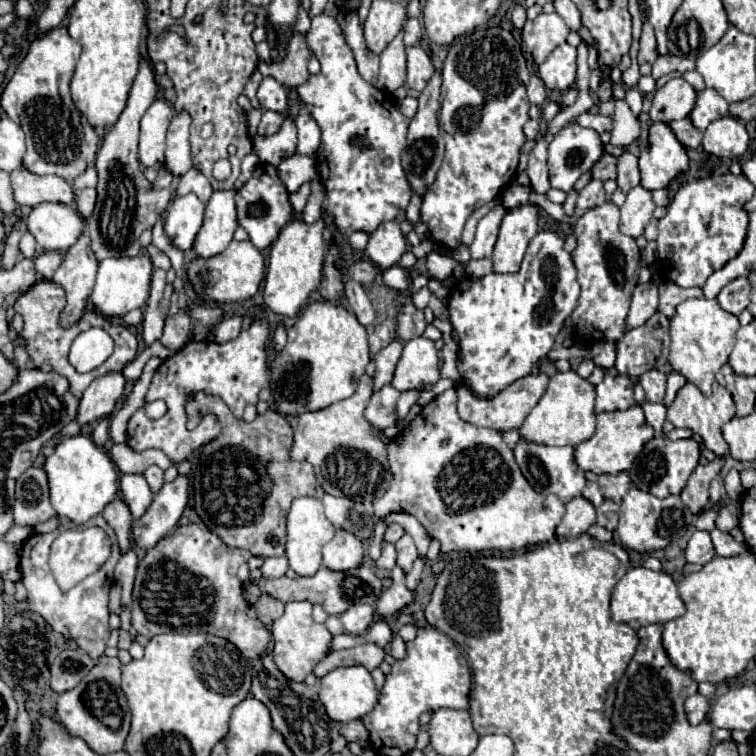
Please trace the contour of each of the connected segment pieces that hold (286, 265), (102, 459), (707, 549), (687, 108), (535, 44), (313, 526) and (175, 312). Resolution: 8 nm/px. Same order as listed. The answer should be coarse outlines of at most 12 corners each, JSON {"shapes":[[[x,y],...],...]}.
{"shapes":[[[326,221],[270,245],[264,303],[296,317],[320,287]],[[84,435],[46,457],[52,507],[82,525],[118,495],[118,471]],[[694,531],[686,563],[706,565],[716,551],[708,531]],[[674,77],[656,89],[650,119],[684,119],[696,103],[694,87]],[[558,13],[526,21],[522,41],[540,65],[566,41]],[[316,497],[286,517],[286,557],[304,577],[322,565],[336,529]],[[170,305],[160,341],[180,351],[190,341],[190,319]]]}

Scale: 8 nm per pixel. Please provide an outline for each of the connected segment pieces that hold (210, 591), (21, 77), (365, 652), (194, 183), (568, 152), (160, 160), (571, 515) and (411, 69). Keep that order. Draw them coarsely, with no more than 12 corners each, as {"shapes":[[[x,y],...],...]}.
{"shapes":[[[196,523],[138,563],[132,627],[210,633],[246,659],[270,631],[246,615],[250,551]],[[66,27],[30,43],[12,79],[24,167],[72,183],[96,159],[70,99]],[[374,643],[332,651],[316,665],[322,679],[328,671],[346,665],[364,665],[372,671],[386,651]],[[198,169],[180,177],[176,195],[196,193],[206,203],[214,189]],[[576,121],[548,149],[550,185],[570,191],[602,155]],[[156,99],[140,123],[138,157],[164,167],[166,129],[174,109]],[[576,497],[556,529],[558,539],[574,539],[596,523],[596,509]],[[408,47],[406,83],[422,91],[434,73],[422,47]]]}

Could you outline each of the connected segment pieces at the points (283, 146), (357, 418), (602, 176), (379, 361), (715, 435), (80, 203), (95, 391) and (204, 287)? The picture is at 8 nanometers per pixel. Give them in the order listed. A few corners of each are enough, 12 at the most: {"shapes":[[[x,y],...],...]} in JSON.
{"shapes":[[[286,117],[270,137],[254,137],[264,163],[278,165],[296,153],[296,125]],[[372,379],[298,417],[292,459],[366,505],[392,481],[390,441],[364,419]],[[604,155],[592,169],[600,181],[616,179],[616,157]],[[394,339],[374,355],[374,391],[392,381],[402,343]],[[688,383],[668,407],[674,427],[692,429],[724,457],[722,427],[734,415],[720,383],[704,397]],[[96,189],[76,195],[78,213],[88,219],[96,205]],[[122,371],[96,377],[80,399],[78,423],[110,415],[124,393]],[[250,241],[192,259],[188,279],[202,299],[238,303],[264,279]]]}

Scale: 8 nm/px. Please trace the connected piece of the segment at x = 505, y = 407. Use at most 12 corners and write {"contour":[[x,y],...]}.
{"contour":[[526,375],[492,399],[460,383],[458,413],[472,425],[520,427],[548,377]]}

